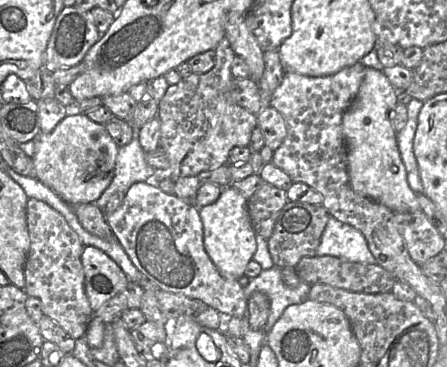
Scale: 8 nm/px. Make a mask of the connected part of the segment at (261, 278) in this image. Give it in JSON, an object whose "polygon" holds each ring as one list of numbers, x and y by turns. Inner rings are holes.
{"polygon":[[273,266,266,270,262,269,258,276,252,278,244,287,244,293,248,299,256,291,263,292,269,297,270,313,263,328,268,333,288,306,309,299,310,287,311,285,304,281,300,281,295,288,287,287,281,277,281,268]]}

